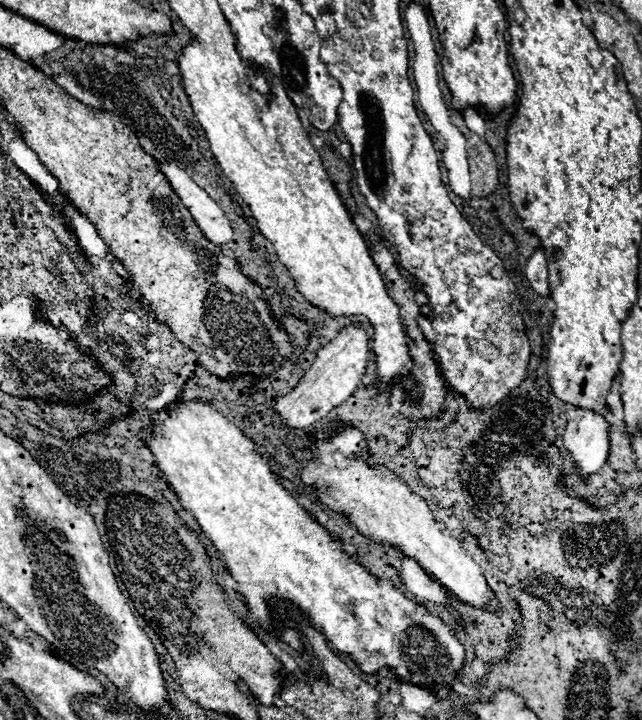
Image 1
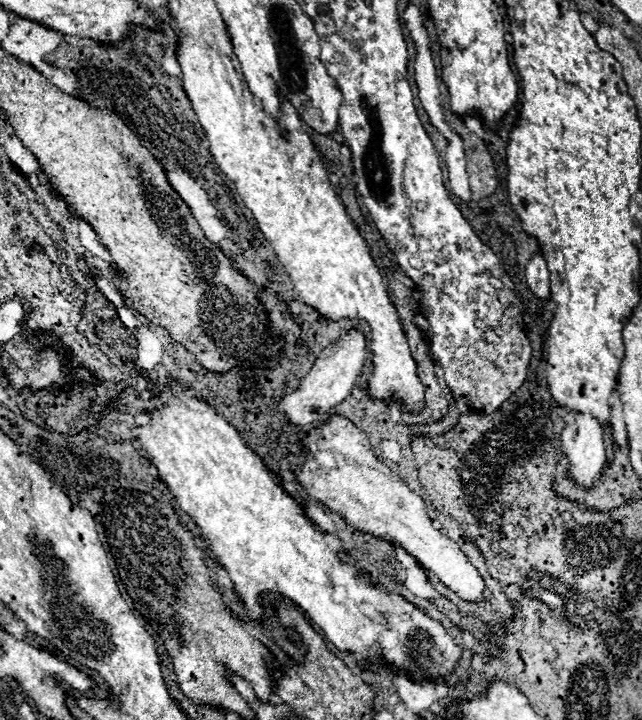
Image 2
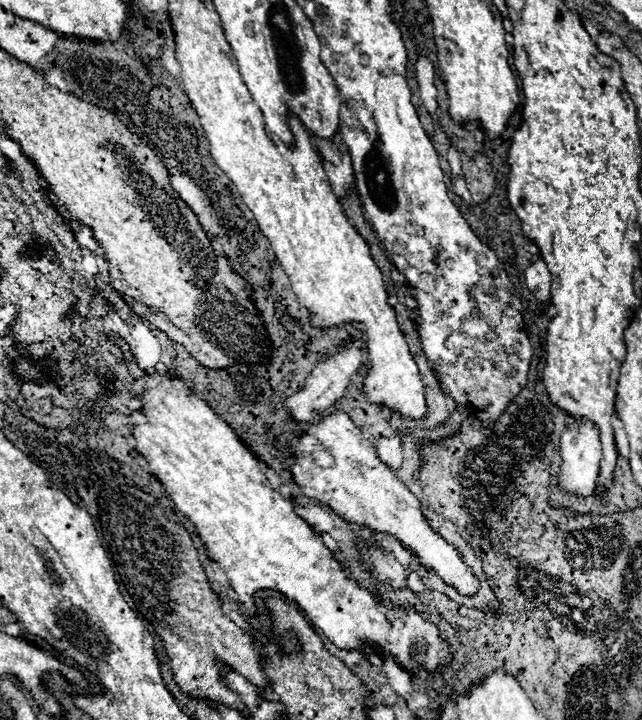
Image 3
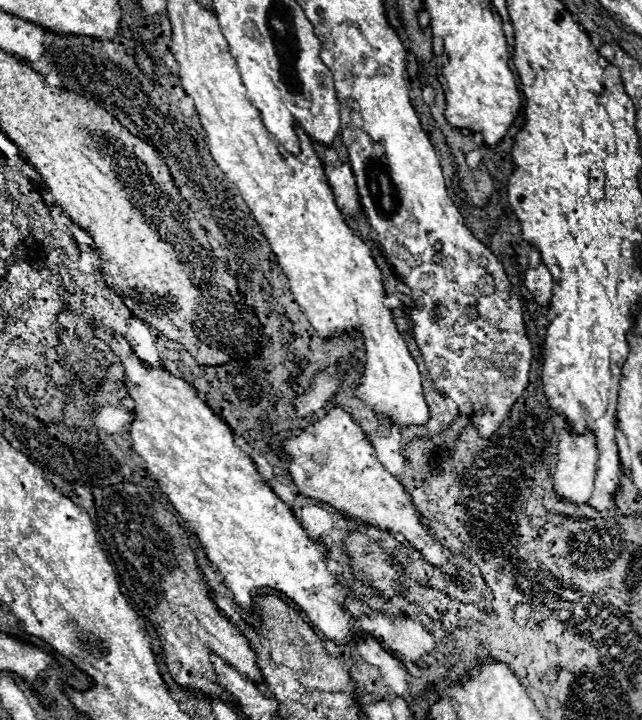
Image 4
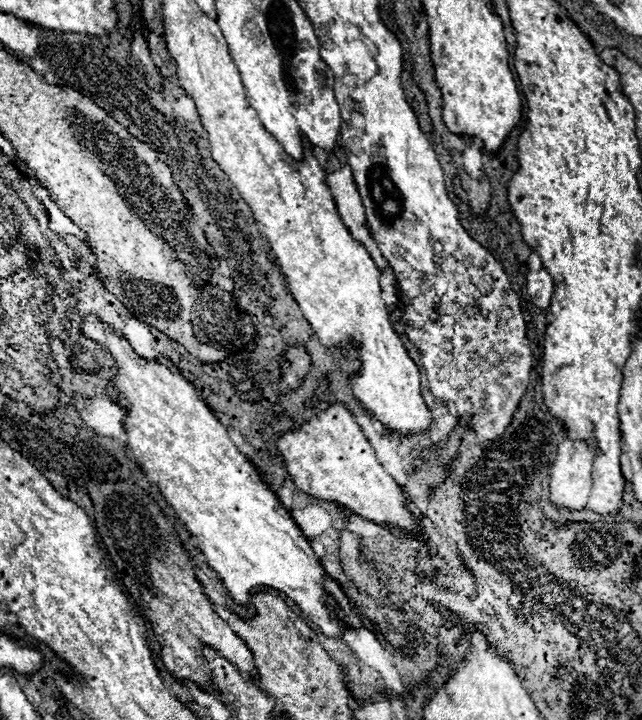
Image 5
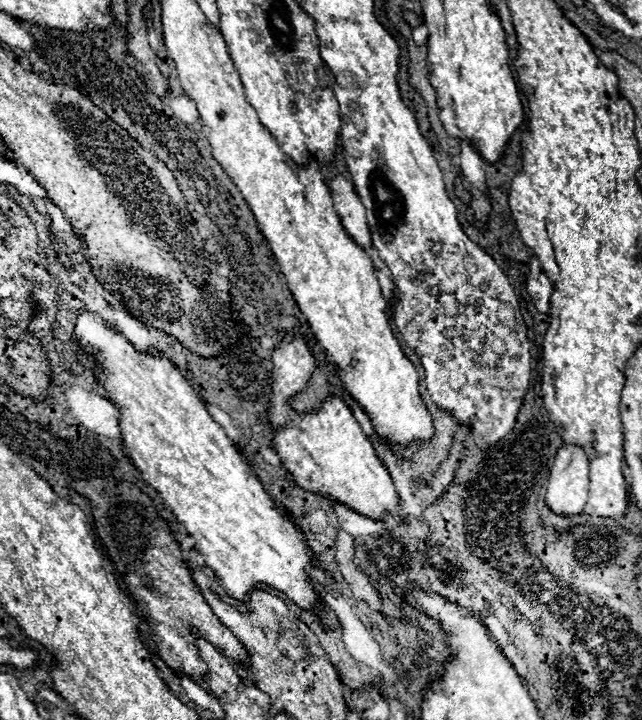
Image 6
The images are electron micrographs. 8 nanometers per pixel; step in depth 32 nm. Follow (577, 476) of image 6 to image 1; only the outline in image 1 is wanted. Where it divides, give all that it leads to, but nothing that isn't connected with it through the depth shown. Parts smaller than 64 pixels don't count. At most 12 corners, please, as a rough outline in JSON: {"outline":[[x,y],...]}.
{"outline":[[572,410],[562,438],[578,474],[606,464],[608,422]]}

